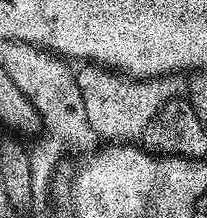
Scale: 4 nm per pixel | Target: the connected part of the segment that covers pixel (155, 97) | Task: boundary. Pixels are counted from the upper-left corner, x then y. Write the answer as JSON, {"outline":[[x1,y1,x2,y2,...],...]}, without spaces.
{"outline":[[92,64,82,65,78,69,77,78,91,128,100,139,118,143,138,141,160,108,179,93,186,93,188,81,186,75,178,73,152,80,132,80]]}

